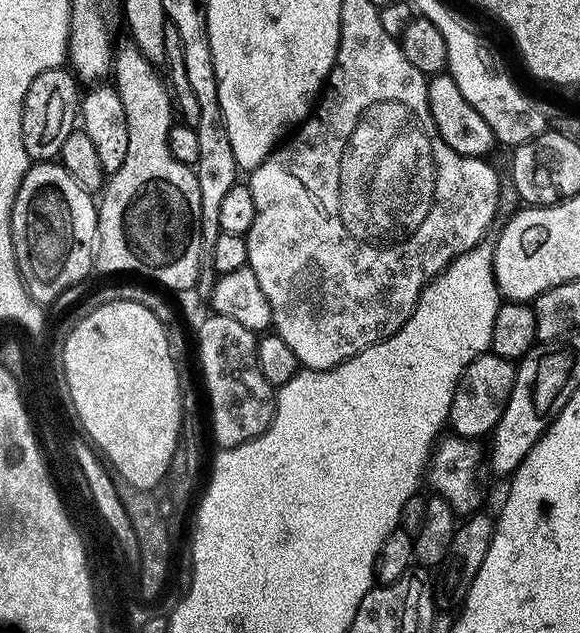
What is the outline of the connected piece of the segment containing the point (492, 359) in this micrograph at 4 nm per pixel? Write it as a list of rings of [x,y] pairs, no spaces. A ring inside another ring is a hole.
[[[491,352],[479,354],[462,372],[458,384],[454,388],[454,400],[450,400],[450,412],[447,425],[452,426],[451,433],[457,438],[480,440],[491,435],[498,420],[502,420],[502,412],[510,400],[510,392],[514,388],[517,363],[510,358],[503,358]]]

